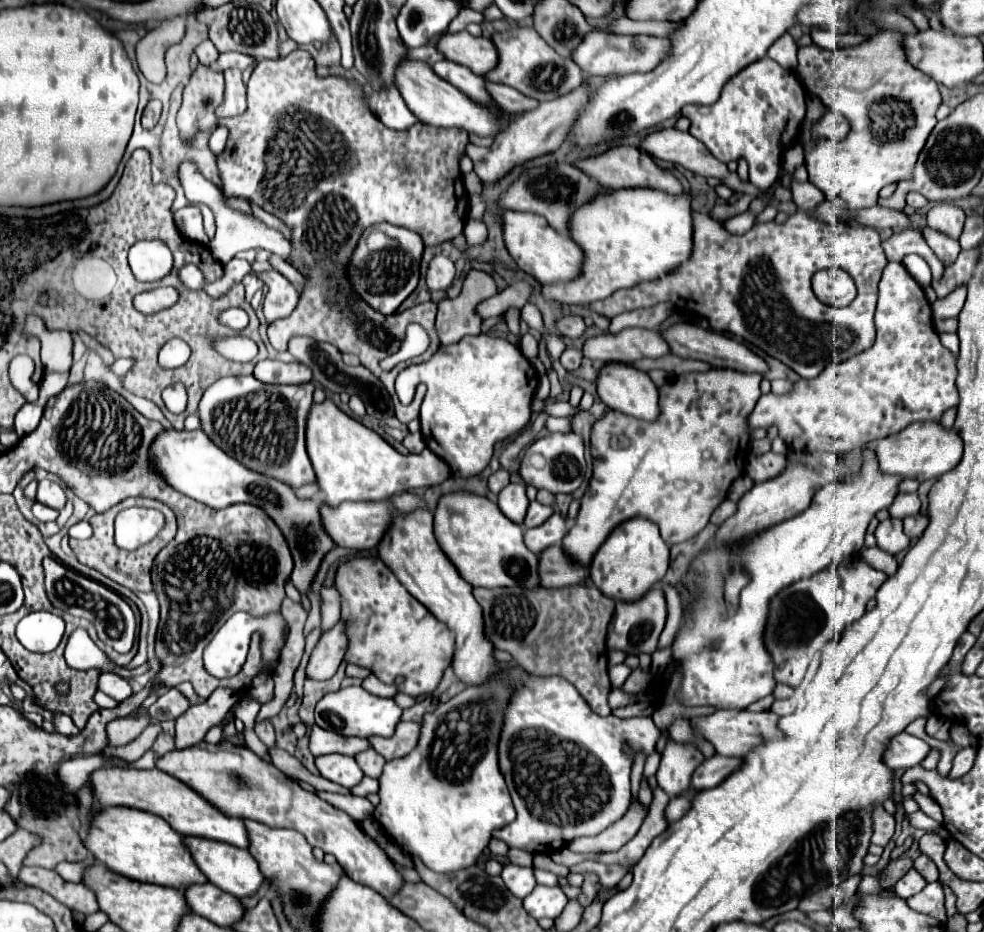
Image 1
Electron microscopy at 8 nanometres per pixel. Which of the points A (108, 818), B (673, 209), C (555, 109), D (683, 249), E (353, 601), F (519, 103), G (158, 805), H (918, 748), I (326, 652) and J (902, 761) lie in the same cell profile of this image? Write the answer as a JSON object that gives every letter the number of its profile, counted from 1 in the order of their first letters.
{"A":1,"B":2,"C":3,"D":2,"E":4,"F":5,"G":6,"H":7,"I":8,"J":7}

